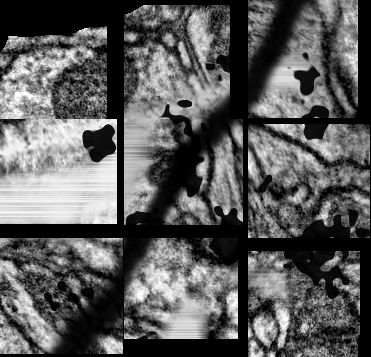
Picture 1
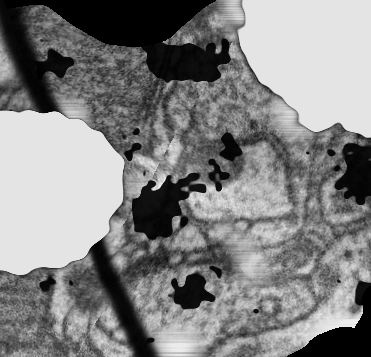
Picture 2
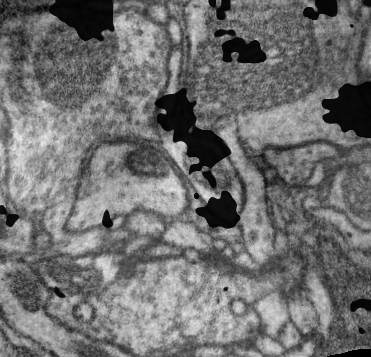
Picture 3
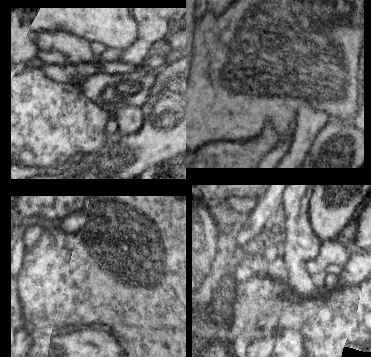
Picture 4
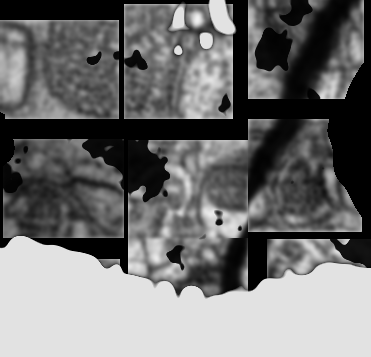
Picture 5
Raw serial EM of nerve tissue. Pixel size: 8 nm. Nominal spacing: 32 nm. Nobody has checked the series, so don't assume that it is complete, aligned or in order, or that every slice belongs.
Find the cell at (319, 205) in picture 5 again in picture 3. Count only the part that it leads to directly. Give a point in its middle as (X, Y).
(14, 238)

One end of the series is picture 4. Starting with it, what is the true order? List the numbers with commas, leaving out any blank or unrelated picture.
4, 1, 3, 2, 5

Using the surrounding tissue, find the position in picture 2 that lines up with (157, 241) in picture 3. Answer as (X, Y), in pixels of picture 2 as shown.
(208, 247)

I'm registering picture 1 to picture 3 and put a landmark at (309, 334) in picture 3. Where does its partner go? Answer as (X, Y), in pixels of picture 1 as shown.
(269, 344)

